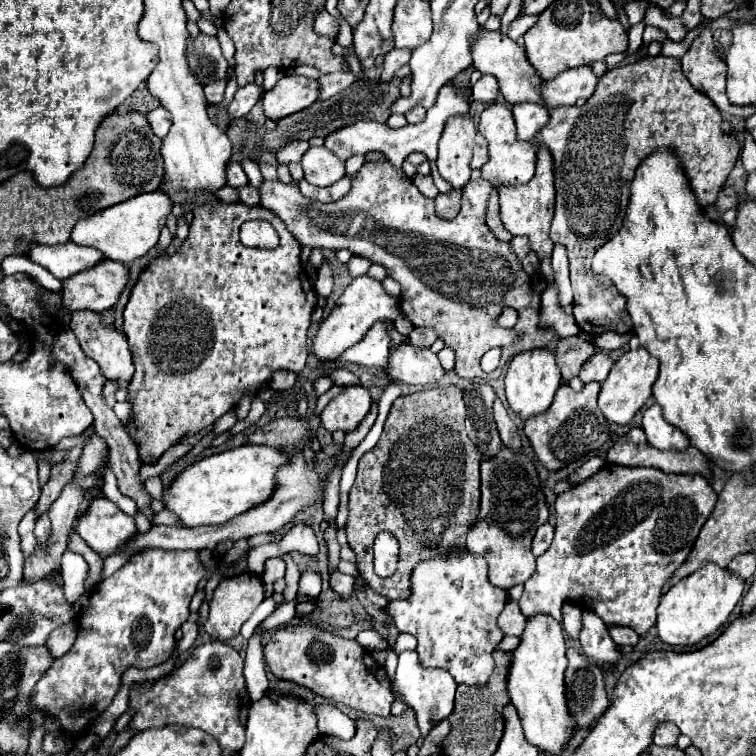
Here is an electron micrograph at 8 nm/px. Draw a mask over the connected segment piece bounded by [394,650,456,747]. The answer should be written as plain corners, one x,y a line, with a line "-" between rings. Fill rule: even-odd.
406,650
398,656
398,668
396,668
396,674
394,674
394,688
402,696
402,700
416,712
421,732
416,744
420,747
428,732
452,712
456,680
440,668
424,668
418,660
418,654
414,650

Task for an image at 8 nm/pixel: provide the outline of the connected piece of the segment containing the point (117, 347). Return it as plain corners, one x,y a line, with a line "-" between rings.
84,310
74,312
72,320
70,320
70,328
72,328
72,332
76,332
76,338
80,342
80,348
84,350
84,354
98,362
98,366
102,368
104,378
116,380
120,384
120,388
126,388
130,378
132,378
132,374
134,374
132,356
130,356
130,348
128,348
126,336
122,332
118,332
112,324
100,322
100,314
98,312
84,312

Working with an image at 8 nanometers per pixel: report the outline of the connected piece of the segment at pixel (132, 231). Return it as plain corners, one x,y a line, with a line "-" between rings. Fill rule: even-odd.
146,192
138,194
132,200
124,200
114,204
112,208
104,208
104,212
96,212
78,220
70,232
70,240
80,246
92,246
104,252
104,258
116,260
122,264
130,264
132,260
144,256
160,236
162,226
166,224
166,216
172,212
172,200
164,192

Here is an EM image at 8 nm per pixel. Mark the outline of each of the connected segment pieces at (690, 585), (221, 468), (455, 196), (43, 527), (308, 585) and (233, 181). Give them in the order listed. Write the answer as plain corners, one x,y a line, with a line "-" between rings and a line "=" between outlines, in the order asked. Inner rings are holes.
706,564
694,574
682,578
660,600
656,622
660,640
670,646
688,646
714,634
728,620
742,596
742,590
744,580
740,580
734,572
728,572
728,568
720,568
716,564
=
240,446
220,454
206,456
184,468
162,492
164,508
176,514
180,526
218,526
234,516
268,500
274,488
274,474
286,456
268,446
=
450,190
448,194
438,194
436,196
436,214
440,218
456,218
460,212
460,190
=
42,512
42,514
38,516
34,534
36,534
36,540
38,540
38,542
42,542
42,540
46,540
46,538
50,536
50,520
48,520
48,514
46,514
46,512
=
304,570
300,572
300,580
298,580
298,592
296,592
296,598
298,596
308,596
310,600
318,598
322,586
320,586
320,574
318,572
312,572
312,570
=
228,162
226,182
228,182
228,186
234,186
234,188
248,184
248,178
246,178
246,174
244,174
244,170
242,170
242,166
238,162

